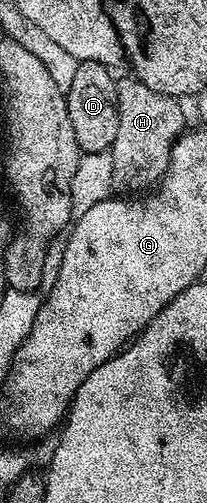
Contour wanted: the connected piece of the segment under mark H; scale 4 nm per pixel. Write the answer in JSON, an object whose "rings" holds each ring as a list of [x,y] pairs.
{"rings":[[[136,79],[129,80],[119,80],[117,82],[118,126],[116,127],[114,146],[108,151],[112,155],[112,175],[114,176],[115,186],[119,190],[121,188],[127,189],[130,192],[127,194],[138,195],[151,187],[157,186],[158,182],[161,181],[166,170],[170,168],[170,152],[172,147],[175,141],[182,136],[187,125],[186,117],[182,114],[181,107],[178,106],[181,104],[175,98],[168,95],[160,95],[156,91],[144,87],[144,83],[140,83]]]}

